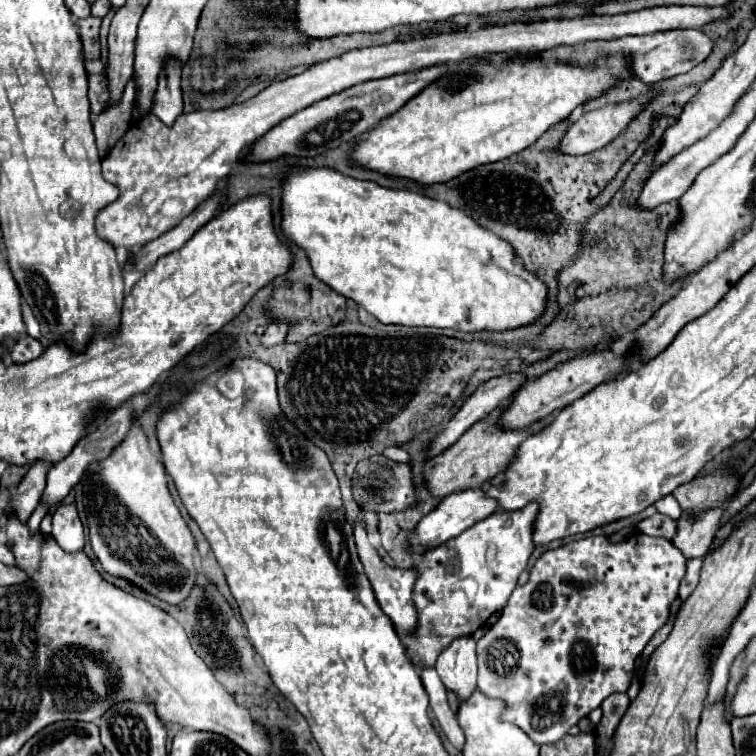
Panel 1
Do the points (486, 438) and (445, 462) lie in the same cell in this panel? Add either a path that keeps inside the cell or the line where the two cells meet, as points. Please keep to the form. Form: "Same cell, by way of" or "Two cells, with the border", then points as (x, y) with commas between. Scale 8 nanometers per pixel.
Same cell, by way of (460, 447)

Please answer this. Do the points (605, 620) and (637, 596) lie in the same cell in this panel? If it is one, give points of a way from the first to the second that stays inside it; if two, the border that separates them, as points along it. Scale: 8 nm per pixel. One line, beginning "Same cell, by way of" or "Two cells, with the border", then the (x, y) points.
Same cell, by way of (618, 602)

